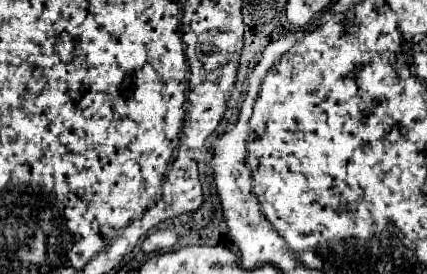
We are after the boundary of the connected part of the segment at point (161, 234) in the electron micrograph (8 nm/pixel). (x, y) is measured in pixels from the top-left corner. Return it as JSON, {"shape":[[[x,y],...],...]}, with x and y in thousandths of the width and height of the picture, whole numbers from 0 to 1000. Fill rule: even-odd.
{"shape":[[[368,836],[358,858],[349,858],[335,880],[335,923],[358,923],[358,916],[377,916],[377,909],[396,909],[405,901],[415,880],[415,850],[400,836]]]}

